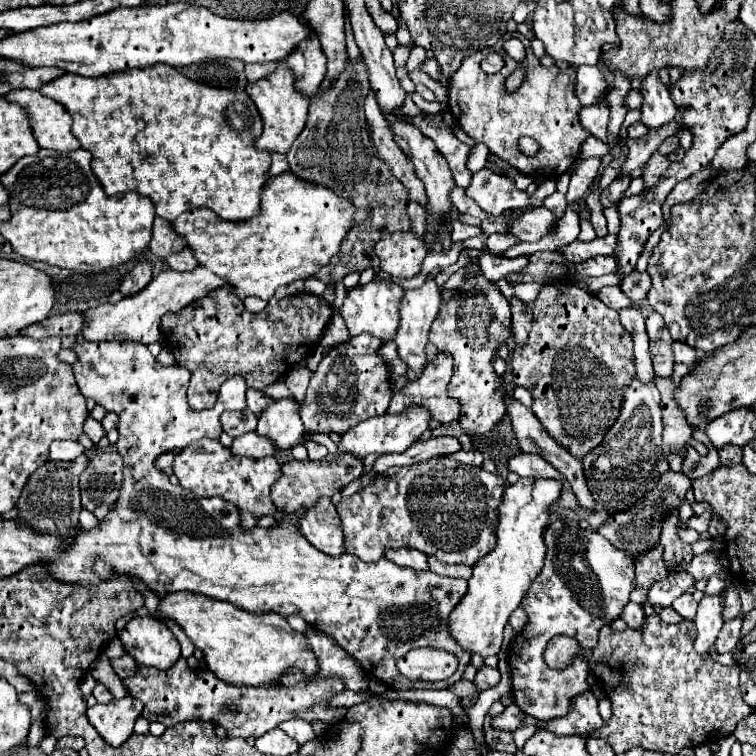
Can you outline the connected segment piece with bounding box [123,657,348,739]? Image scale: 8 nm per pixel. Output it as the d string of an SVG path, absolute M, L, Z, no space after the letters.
M181 657L173 667L161 671L161 669L145 669L143 665L139 667L139 673L129 677L129 679L123 679L123 685L127 689L127 693L131 697L137 697L143 701L143 717L149 719L149 721L161 721L163 725L167 727L173 727L181 721L213 721L213 723L219 723L227 729L227 735L229 737L261 737L263 733L267 733L269 729L275 729L279 727L283 721L289 721L289 719L303 719L303 721L323 721L327 725L333 725L333 723L339 722L343 719L347 713L347 708L335 708L331 707L331 699L335 695L339 695L345 687L341 685L341 681L337 681L337 677L331 677L331 679L315 679L311 683L297 683L293 687L233 687L231 683L225 683L221 681L213 671L209 671L207 667L203 667L203 673L199 669L191 669L187 665L187 661Z

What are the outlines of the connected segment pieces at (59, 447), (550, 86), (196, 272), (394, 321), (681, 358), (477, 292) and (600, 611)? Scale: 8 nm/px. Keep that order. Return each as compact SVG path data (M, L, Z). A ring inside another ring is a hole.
M53 441L49 455L53 461L73 461L85 449L77 441Z
M515 31L513 37L517 37L525 45L527 57L517 63L505 55L503 69L493 75L481 69L483 51L465 57L461 67L447 81L447 89L449 89L447 105L455 121L461 125L461 129L471 139L489 145L493 155L497 155L499 159L507 161L511 167L527 173L537 181L557 179L559 175L569 171L571 165L579 159L581 145L589 135L579 123L579 109L583 105L575 95L577 67L573 65L565 69L557 65L543 67L539 59L531 53L529 39L523 37L519 31ZM515 69L525 69L525 81L521 83L519 89L507 91L505 81ZM523 135L537 139L537 143L541 145L541 151L535 157L531 157L529 165L527 163L523 165L523 153L519 153L517 149L517 141Z
M199 265L193 271L185 271L185 273L179 273L173 269L161 271L157 277L153 277L153 281L139 295L125 297L115 305L107 303L107 305L99 305L95 309L85 311L83 313L85 325L83 325L81 337L87 341L117 341L117 343L133 341L133 343L151 345L163 338L159 321L165 311L181 311L191 301L201 299L213 289L219 289L223 285L227 285L225 277L217 277L203 265Z
M373 279L367 285L357 285L357 287L349 289L345 295L343 307L341 307L341 317L347 325L349 335L355 337L359 333L371 333L373 337L377 337L381 341L393 339L393 333L397 331L397 325L399 325L401 293L403 293L403 289L397 283L381 281L381 279Z
M673 343L673 351L675 351L675 361L677 363L685 363L685 365L691 365L691 363L695 363L697 359L695 359L695 351L691 349L691 347L687 347L687 345L681 345L681 343Z
M467 271L467 281L459 287L461 291L465 291L463 297L459 297L457 301L449 301L449 303L441 303L441 311L437 315L437 319L431 325L429 331L429 341L433 345L437 345L437 349L445 349L447 353L451 353L453 357L453 377L449 383L449 397L455 397L461 401L461 427L465 433L475 433L475 435L491 435L493 427L503 419L505 415L505 403L501 401L501 397L505 395L503 389L503 381L501 377L493 371L491 359L497 355L497 347L503 339L509 337L511 333L511 309L509 309L509 301L483 277L483 273L479 271L473 279L473 271Z
M559 519L553 521L545 529L545 545L547 545L547 555L545 555L545 565L541 573L535 577L535 595L525 595L521 601L529 621L523 627L523 631L515 639L515 655L509 657L509 669L511 669L511 681L513 681L513 695L515 703L535 719L553 719L569 713L569 701L577 693L583 693L589 689L587 685L587 675L589 675L589 665L585 659L573 659L571 665L565 669L551 669L547 667L543 653L547 643L551 641L551 635L567 635L579 641L581 649L595 649L597 639L599 639L599 629L613 619L617 619L623 611L623 607L629 603L629 593L635 589L635 561L627 553L619 553L619 549L613 549L613 545L601 537L601 533L593 529L583 529L579 527L577 519Z

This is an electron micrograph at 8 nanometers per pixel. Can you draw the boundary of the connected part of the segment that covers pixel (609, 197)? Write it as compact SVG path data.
M621 173L603 193L601 193L601 205L611 207L621 199L621 193L629 187L629 173Z

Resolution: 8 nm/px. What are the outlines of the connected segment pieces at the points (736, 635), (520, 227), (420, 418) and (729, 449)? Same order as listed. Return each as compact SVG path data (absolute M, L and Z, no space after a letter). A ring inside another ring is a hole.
M733 619L733 621L727 621L715 641L715 651L721 655L721 653L733 653L737 643L741 639L741 619Z
M545 207L525 209L521 217L513 215L513 211L505 211L503 215L507 217L509 233L513 233L519 241L537 241L555 225L553 213L549 213L549 209Z
M411 405L409 409L405 409L403 413L397 413L397 415L383 413L377 417L369 417L365 421L361 421L359 425L355 425L353 429L349 429L349 433L345 433L341 437L339 449L345 449L359 459L363 459L369 453L403 453L415 441L419 441L421 433L425 429L429 429L429 423L431 423L431 415L421 405Z
M725 445L718 450L721 465L735 465L742 462L742 448L737 445Z

